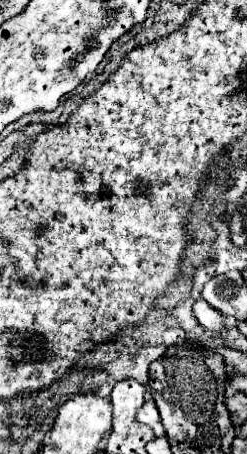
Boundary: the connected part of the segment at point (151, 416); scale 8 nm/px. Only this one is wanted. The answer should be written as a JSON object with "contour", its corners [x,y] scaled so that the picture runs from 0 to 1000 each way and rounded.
{"contour":[[[595,881],[595,885],[555,903],[555,925],[579,930],[587,938],[603,938],[603,943],[628,952],[628,960],[668,960],[668,943],[660,943],[660,934],[652,934],[652,921],[644,921],[644,907],[636,907],[619,881]]]}

